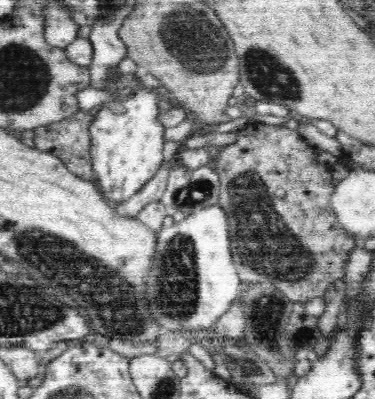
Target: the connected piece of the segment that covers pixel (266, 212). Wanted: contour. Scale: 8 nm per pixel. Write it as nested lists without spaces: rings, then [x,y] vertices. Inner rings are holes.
[[[252,121],[238,132],[236,142],[224,146],[216,159],[212,160],[213,167],[220,175],[220,186],[222,188],[220,200],[217,204],[224,209],[224,214],[227,216],[229,248],[232,249],[233,263],[237,268],[241,282],[274,285],[288,299],[302,304],[310,299],[323,298],[329,284],[343,277],[344,269],[346,269],[348,259],[352,250],[355,249],[357,241],[355,236],[340,225],[340,221],[337,220],[332,210],[330,198],[335,189],[334,184],[332,184],[332,167],[316,166],[316,158],[314,158],[316,153],[318,153],[318,149],[304,142],[296,129],[289,129],[285,125],[266,125],[258,121]]]

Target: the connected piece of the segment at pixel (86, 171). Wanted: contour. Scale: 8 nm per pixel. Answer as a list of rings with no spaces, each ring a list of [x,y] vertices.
[[[79,110],[76,117],[34,129],[35,148],[50,150],[58,158],[68,158],[68,170],[80,178],[94,181],[97,176],[90,156],[90,123],[96,114]]]

